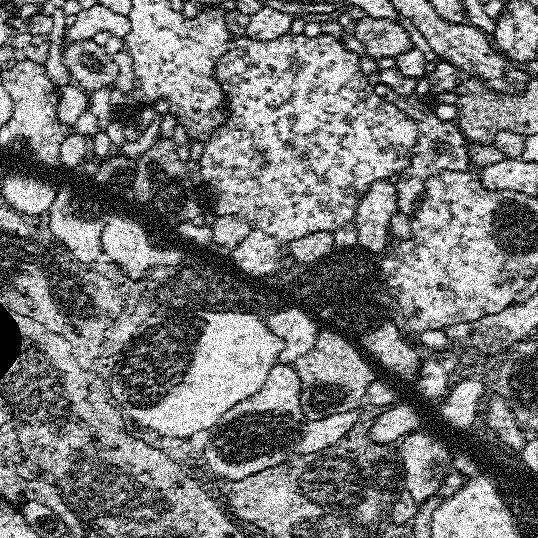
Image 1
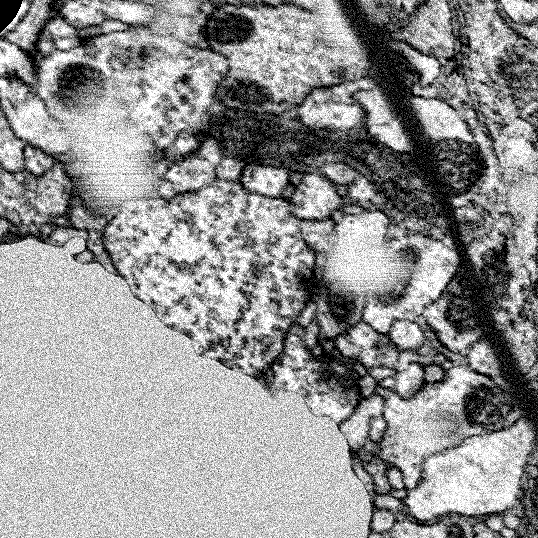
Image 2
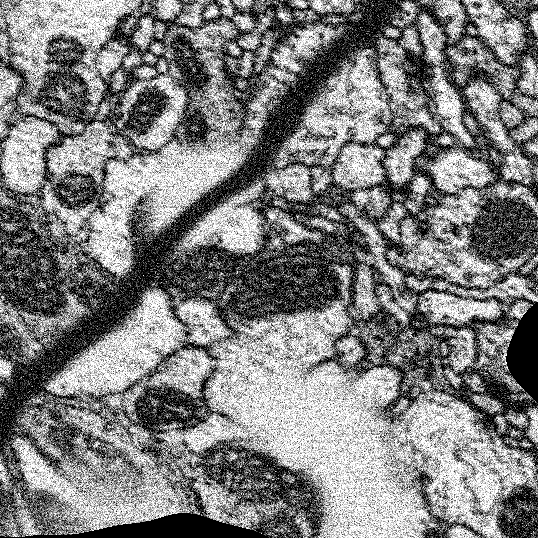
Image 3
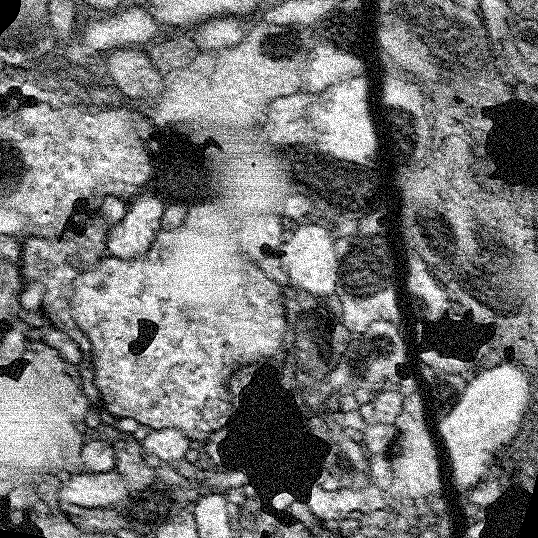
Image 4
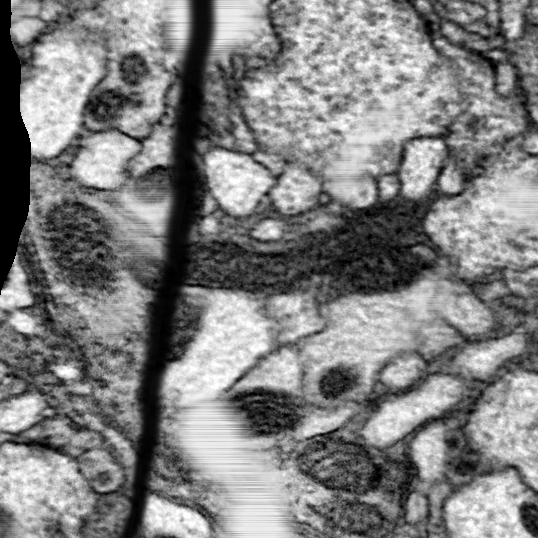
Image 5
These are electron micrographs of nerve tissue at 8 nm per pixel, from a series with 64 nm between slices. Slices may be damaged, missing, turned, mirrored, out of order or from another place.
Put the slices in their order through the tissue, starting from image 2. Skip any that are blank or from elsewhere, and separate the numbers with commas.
2, 1, 4, 5, 3

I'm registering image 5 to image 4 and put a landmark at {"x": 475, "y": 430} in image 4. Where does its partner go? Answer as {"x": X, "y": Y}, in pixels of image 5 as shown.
{"x": 59, "y": 86}

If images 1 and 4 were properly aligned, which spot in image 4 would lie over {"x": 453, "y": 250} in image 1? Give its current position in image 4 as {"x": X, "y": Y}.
{"x": 66, "y": 168}

